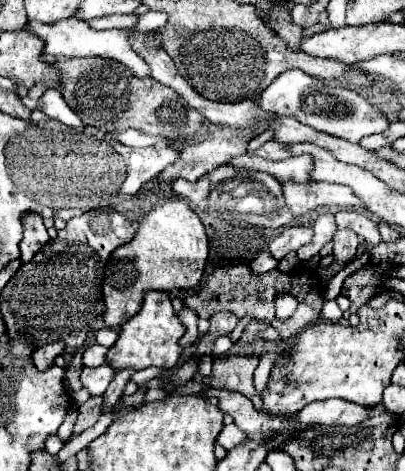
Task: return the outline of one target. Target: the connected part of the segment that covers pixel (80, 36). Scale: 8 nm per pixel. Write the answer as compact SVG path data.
M68 17L62 19L60 23L54 25L44 25L44 23L36 23L30 21L28 31L36 33L38 37L42 37L46 41L46 53L48 55L64 55L64 57L104 57L104 59L114 59L118 63L122 63L124 67L128 67L138 79L146 79L150 77L150 67L148 63L134 51L132 43L130 43L130 33L126 29L108 29L108 31L96 31L92 27L88 27L86 21L78 21L76 17Z

